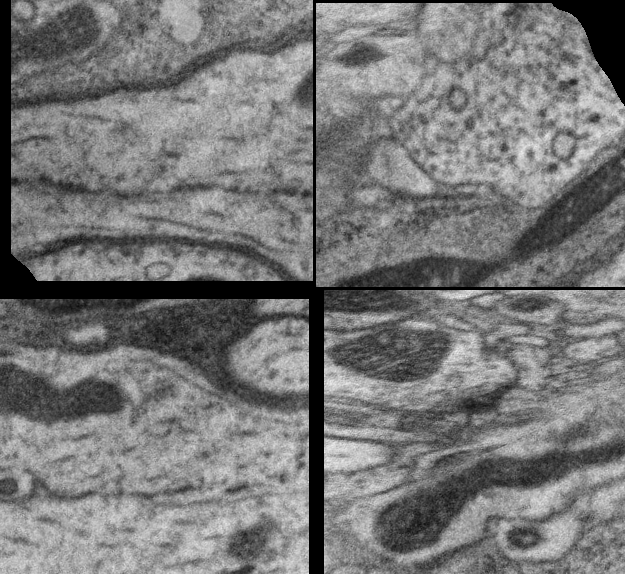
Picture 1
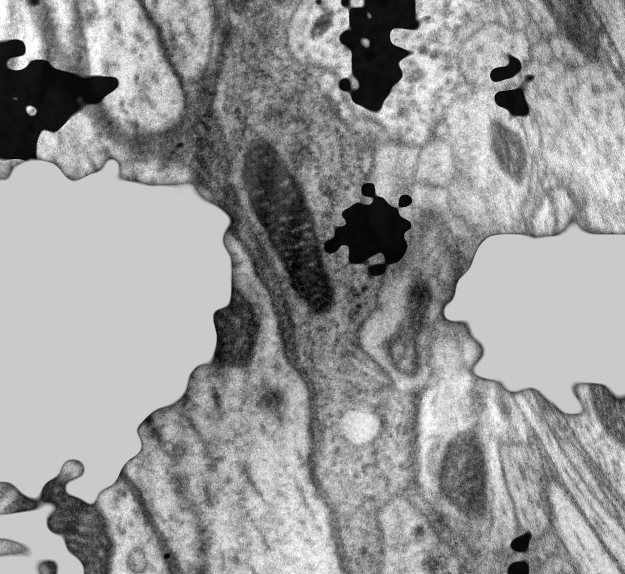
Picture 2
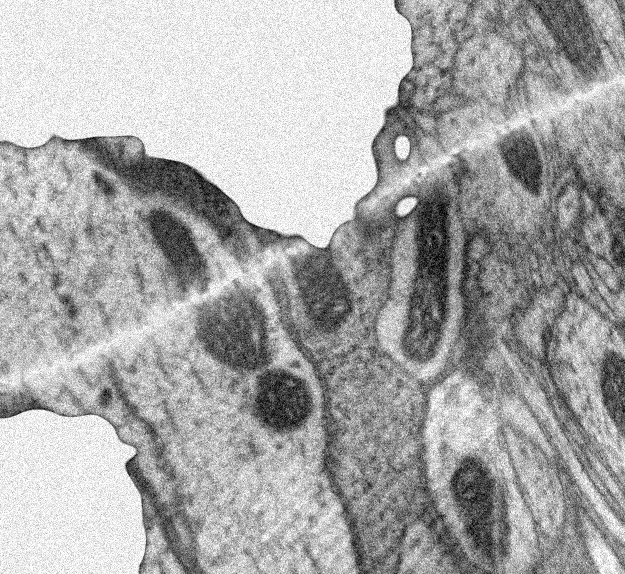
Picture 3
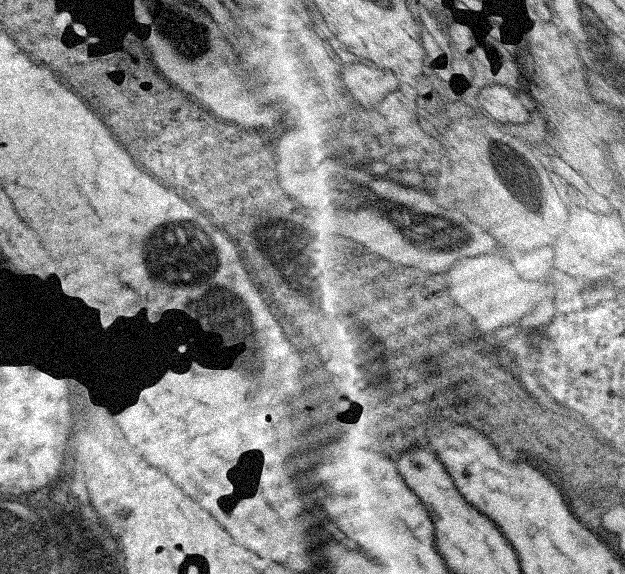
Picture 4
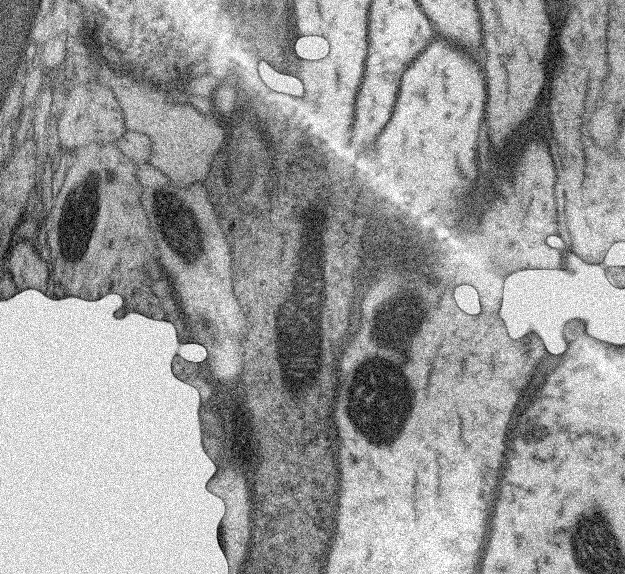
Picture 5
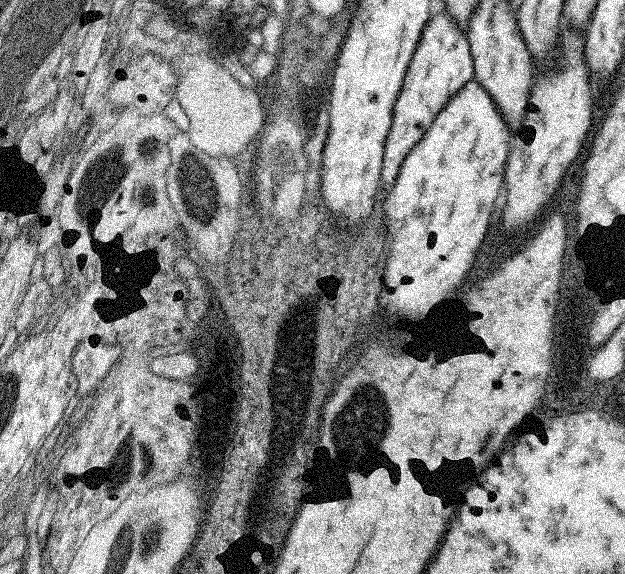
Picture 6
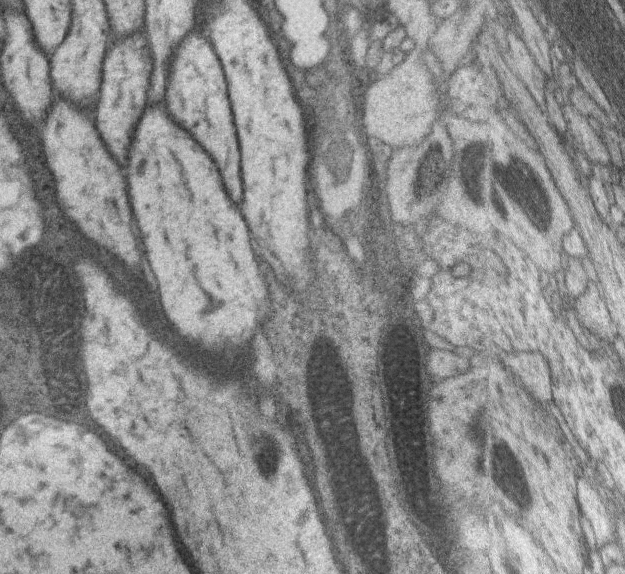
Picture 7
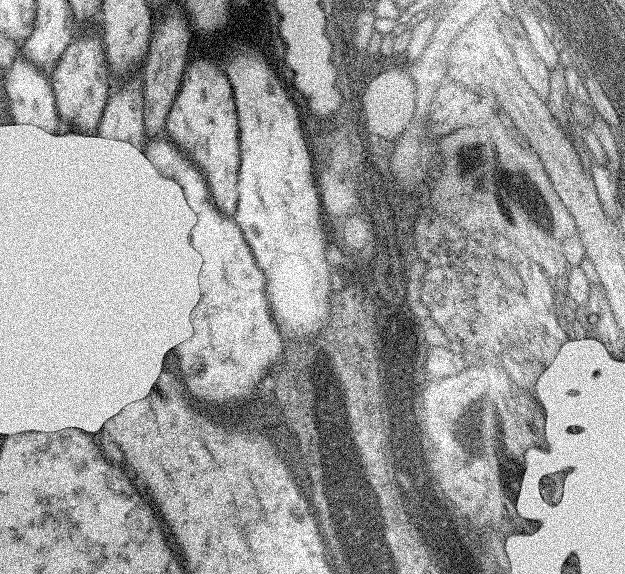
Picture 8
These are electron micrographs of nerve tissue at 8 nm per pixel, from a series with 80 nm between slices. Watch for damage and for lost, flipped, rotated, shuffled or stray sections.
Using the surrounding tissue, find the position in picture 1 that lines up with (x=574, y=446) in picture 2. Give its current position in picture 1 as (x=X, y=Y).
(x=376, y=413)

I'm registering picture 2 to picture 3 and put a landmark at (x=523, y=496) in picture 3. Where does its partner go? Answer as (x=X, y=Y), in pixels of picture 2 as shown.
(x=515, y=500)

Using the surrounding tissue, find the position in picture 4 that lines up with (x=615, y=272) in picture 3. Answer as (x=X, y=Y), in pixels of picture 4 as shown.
(x=464, y=43)

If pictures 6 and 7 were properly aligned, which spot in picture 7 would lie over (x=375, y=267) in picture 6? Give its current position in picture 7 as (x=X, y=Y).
(x=249, y=267)

